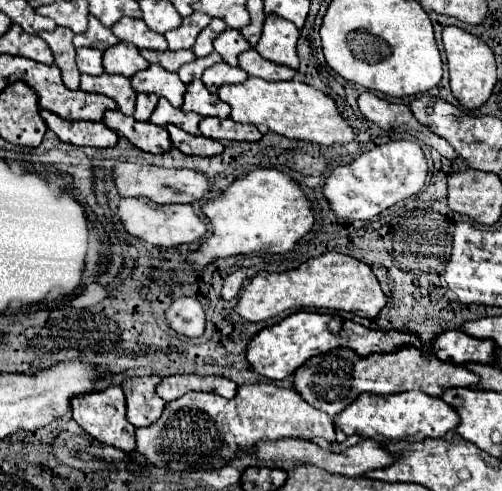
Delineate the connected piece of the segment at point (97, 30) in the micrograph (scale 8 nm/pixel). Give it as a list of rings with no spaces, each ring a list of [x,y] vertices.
[[[88,16],[90,18],[90,26],[86,32],[76,34],[74,36],[74,46],[76,48],[98,48],[98,50],[108,50],[110,46],[118,44],[118,38],[112,34],[110,28],[106,28],[96,16]]]

